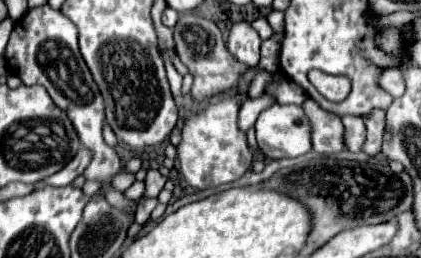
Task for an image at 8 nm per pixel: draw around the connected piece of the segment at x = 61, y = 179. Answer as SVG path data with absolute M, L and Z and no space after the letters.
M77 151L77 155L61 169L61 171L57 171L55 175L49 175L47 179L43 179L43 185L47 185L47 187L63 187L63 185L69 185L75 177L79 177L83 171L85 171L85 167L89 165L89 159L91 159L91 153L89 151Z

